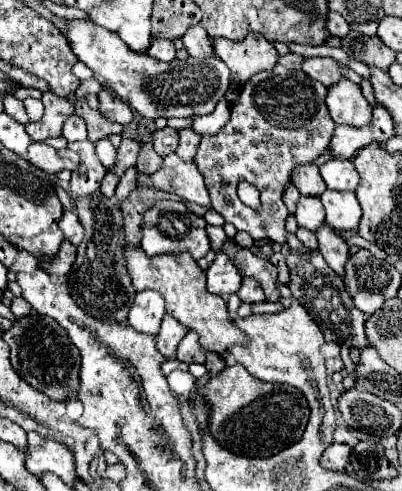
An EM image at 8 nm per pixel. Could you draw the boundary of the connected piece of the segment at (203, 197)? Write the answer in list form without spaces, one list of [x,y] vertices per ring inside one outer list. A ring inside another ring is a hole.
[[[176,153],[166,155],[162,167],[152,175],[144,175],[138,171],[138,185],[174,193],[180,199],[186,199],[190,203],[210,207],[208,189],[204,185],[204,179],[196,167],[196,163],[188,163],[188,161],[180,159]]]

